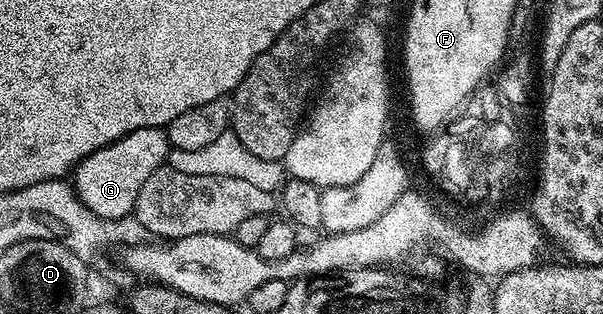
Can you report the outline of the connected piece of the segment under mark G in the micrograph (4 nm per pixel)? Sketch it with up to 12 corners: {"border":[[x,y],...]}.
{"border":[[163,128],[128,133],[80,161],[74,192],[111,221],[135,210],[165,165]]}

